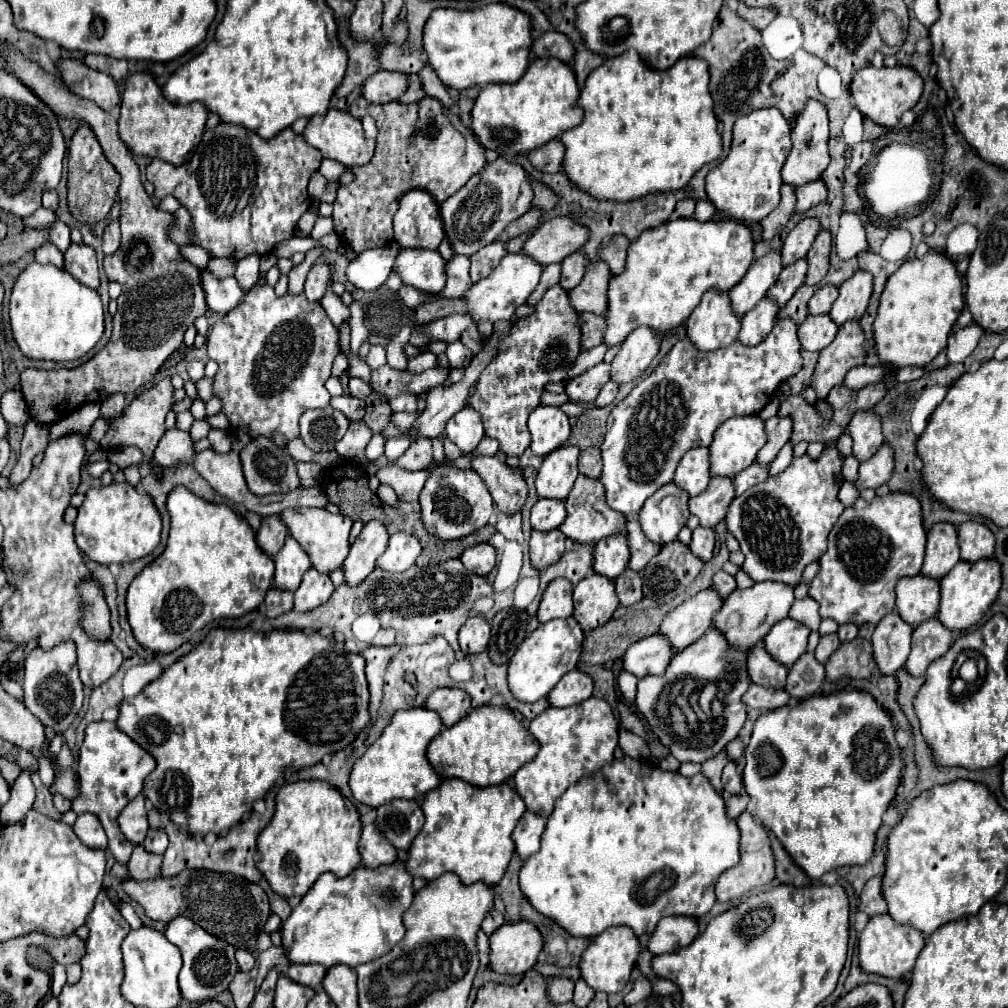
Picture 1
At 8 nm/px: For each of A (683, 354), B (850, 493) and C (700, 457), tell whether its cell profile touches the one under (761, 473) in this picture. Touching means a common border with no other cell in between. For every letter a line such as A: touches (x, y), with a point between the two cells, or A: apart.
A: apart
B: apart
C: apart

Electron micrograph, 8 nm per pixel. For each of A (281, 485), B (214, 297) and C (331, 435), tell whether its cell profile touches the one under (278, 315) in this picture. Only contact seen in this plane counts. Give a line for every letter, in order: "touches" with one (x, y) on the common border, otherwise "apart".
A: touches (261, 436)
B: touches (234, 307)
C: touches (306, 411)

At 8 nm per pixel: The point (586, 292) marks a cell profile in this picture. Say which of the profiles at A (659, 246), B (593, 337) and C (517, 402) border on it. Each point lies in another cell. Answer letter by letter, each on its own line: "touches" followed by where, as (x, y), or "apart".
A: touches (606, 294)
B: touches (592, 312)
C: touches (570, 305)

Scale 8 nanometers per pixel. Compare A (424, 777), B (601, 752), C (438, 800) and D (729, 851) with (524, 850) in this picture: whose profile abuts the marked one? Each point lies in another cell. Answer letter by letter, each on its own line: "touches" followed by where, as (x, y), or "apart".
A: apart
B: touches (537, 814)
C: touches (513, 830)
D: touches (540, 841)

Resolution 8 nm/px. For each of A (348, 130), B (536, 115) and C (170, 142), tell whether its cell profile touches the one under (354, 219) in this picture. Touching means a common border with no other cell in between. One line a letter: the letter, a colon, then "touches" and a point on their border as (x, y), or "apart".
A: touches (369, 160)
B: touches (476, 139)
C: apart

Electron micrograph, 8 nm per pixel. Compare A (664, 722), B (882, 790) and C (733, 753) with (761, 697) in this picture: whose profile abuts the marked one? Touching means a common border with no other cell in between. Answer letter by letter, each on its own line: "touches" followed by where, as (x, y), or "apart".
A: touches (743, 694)
B: touches (775, 709)
C: apart

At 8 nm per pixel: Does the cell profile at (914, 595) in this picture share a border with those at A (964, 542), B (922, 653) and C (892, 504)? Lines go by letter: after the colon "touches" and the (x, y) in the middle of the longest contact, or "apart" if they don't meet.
A: apart
B: touches (925, 620)
C: touches (897, 584)

